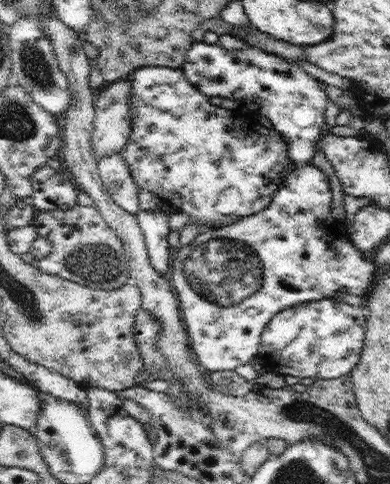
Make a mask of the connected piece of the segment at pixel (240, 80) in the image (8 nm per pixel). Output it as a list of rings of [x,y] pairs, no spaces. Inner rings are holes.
[[[194,41],[180,68],[184,76],[202,94],[235,99],[252,110],[253,114],[266,116],[272,127],[288,138],[289,158],[296,166],[311,163],[316,143],[323,140],[322,126],[329,96],[322,81],[313,78],[300,66],[260,47],[224,49],[219,43]]]

